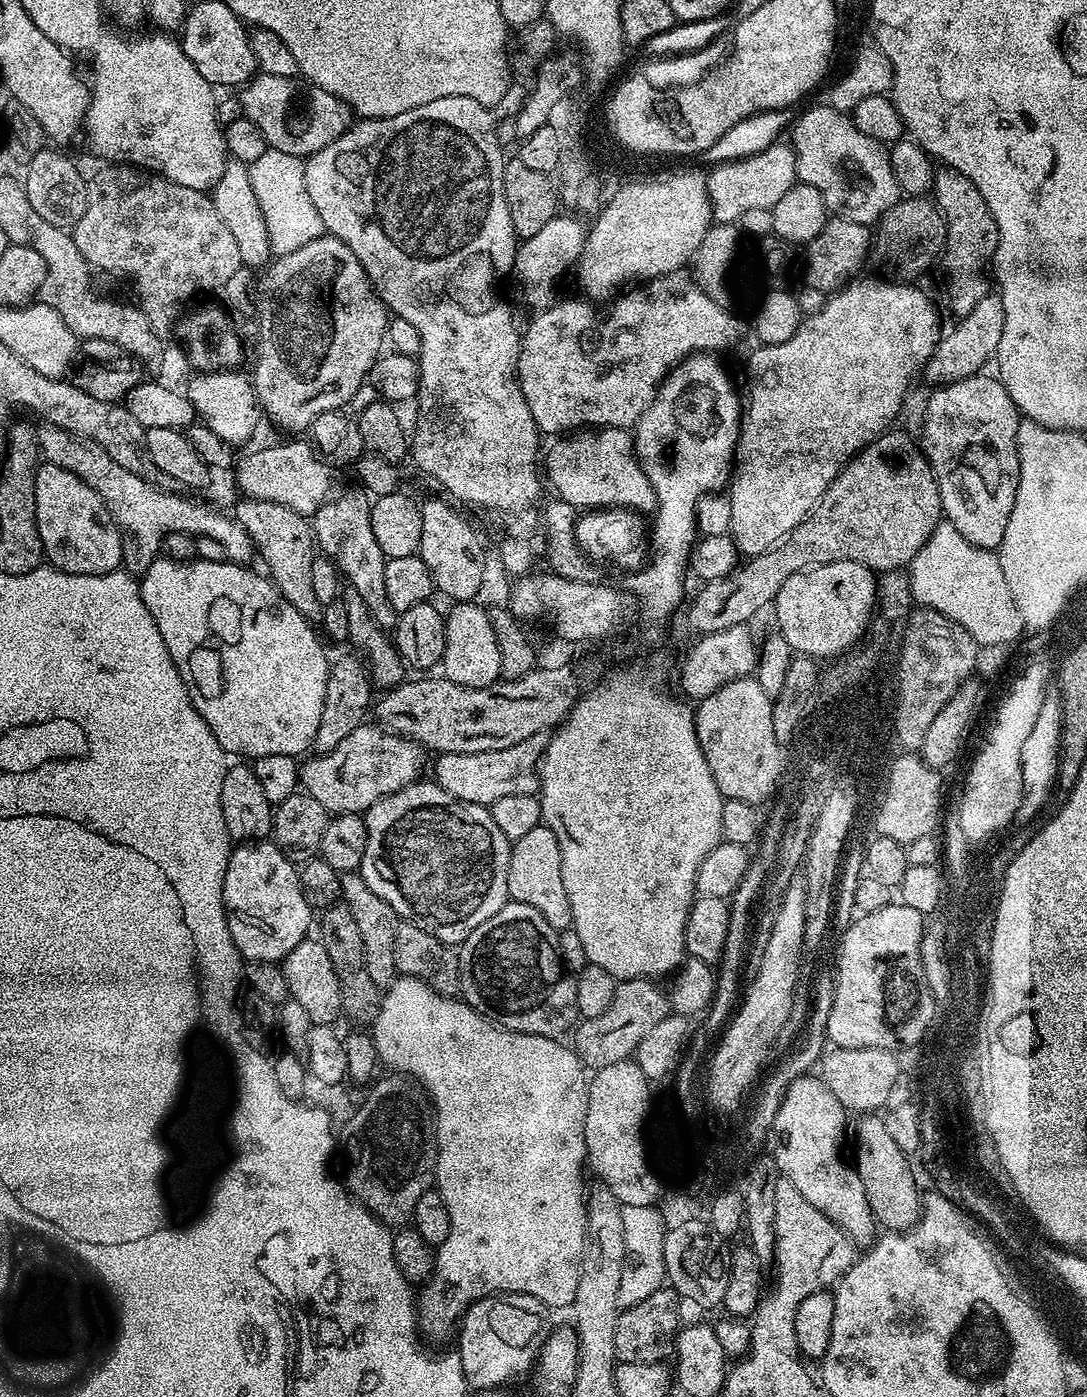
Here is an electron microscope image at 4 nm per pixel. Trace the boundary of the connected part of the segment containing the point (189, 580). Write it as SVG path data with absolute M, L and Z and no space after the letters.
M157 558L156 561L147 568L147 570L139 577L138 583L140 586L140 593L142 594L142 602L146 606L146 610L150 610L150 614L154 618L154 622L158 626L158 630L162 634L162 642L166 642L166 650L170 650L170 658L174 658L174 666L178 666L178 674L182 674L182 682L186 682L186 690L190 694L190 698L194 702L194 706L198 710L198 714L202 714L202 718L206 722L206 726L210 726L210 730L214 734L214 738L218 738L218 746L222 746L225 753L238 756L236 758L248 758L244 756L249 756L249 758L255 758L258 756L265 756L266 754L286 754L287 756L299 757L300 752L309 751L312 748L312 739L314 734L318 734L318 722L322 722L322 702L326 702L326 678L328 677L328 669L330 667L330 656L324 653L324 648L320 645L321 637L318 635L316 637L316 632L311 628L313 626L310 620L304 617L298 612L283 597L276 585L273 584L272 580L269 579L267 575L262 574L259 576L256 572L251 572L250 569L244 568L243 563L240 562L225 562L224 560L219 560L218 562L210 562L209 560L195 559L189 563L183 564L182 562L174 562L173 560L165 560L163 558Z

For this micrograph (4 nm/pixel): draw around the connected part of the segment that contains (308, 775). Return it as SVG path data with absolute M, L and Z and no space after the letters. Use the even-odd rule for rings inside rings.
M365 722L351 732L334 750L313 755L313 760L300 764L300 784L310 798L322 802L330 814L367 813L374 802L394 794L421 779L425 749L415 740L397 736L376 722Z

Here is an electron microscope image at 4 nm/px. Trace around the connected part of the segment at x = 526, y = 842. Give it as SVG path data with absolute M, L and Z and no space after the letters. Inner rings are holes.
M541 826L515 840L508 863L506 886L511 899L534 906L534 910L546 918L553 930L572 927L570 898L566 898L566 886L562 886L562 850L558 850L554 830Z

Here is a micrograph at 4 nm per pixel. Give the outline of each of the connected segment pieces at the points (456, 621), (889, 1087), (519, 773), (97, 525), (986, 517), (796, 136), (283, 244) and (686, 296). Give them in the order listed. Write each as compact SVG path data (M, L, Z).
M456 602L451 607L452 609L447 609L444 618L446 650L442 661L443 679L471 688L495 684L501 679L502 661L489 609L484 609L480 602Z
M832 1048L820 1060L820 1077L847 1111L866 1114L883 1109L896 1086L900 1066L896 1056L881 1048Z
M543 732L526 738L526 742L518 742L506 750L490 750L462 754L461 752L445 752L437 755L436 765L432 772L434 782L448 794L454 794L462 802L474 802L491 806L498 798L507 798L509 794L537 795L540 790L540 758L549 737Z
M41 463L36 469L36 521L38 534L42 538L42 546L47 563L53 568L70 574L86 574L101 576L107 572L117 571L124 558L124 538L112 512L104 505L102 498L82 478L78 478L70 470L59 468L56 464Z
M977 374L953 384L941 384L933 391L936 393L928 400L928 409L924 412L924 429L921 430L920 436L918 435L918 443L925 458L930 462L932 473L936 475L936 481L940 487L940 506L947 523L952 524L954 530L958 530L958 534L962 534L962 538L966 538L966 542L970 542L979 548L996 550L999 549L1002 538L1006 534L1006 522L1010 522L1010 510L1014 510L1014 498L1020 485L1020 459L1016 449L1016 439L1018 438L1018 426L1022 417L1014 406L1010 394L1004 389L1003 382L995 375L984 375Z
M831 106L808 108L800 112L791 125L790 143L796 153L796 179L809 184L822 194L829 213L841 220L875 225L885 216L902 193L890 166L888 148L870 134L862 134L854 126L851 115Z
M268 147L258 162L248 165L248 173L250 186L254 186L254 198L258 198L258 206L266 222L273 253L293 252L298 250L298 246L306 246L306 242L325 235L322 218L318 218L318 210L314 210L314 202L310 202L310 194L306 194L301 157L287 156Z
M681 270L637 283L603 306L581 298L556 302L537 311L528 329L523 329L516 367L516 379L526 398L526 406L530 406L530 414L534 414L536 427L544 434L572 434L591 428L631 429L650 402L654 402L669 372L686 357L720 354L739 338L740 324L728 310L696 285L691 271Z

